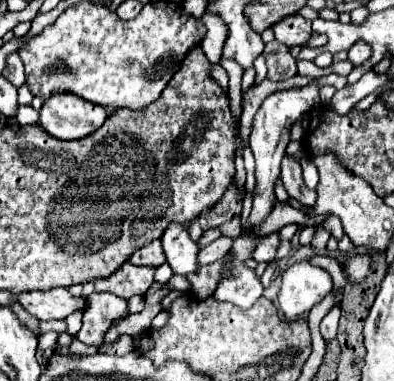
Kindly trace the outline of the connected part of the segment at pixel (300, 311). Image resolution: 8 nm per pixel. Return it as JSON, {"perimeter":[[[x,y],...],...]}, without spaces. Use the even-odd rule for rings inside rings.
{"perimeter":[[[299,262],[287,268],[281,278],[283,284],[279,290],[279,308],[287,320],[307,314],[333,290],[329,272],[313,266],[311,262]]]}

